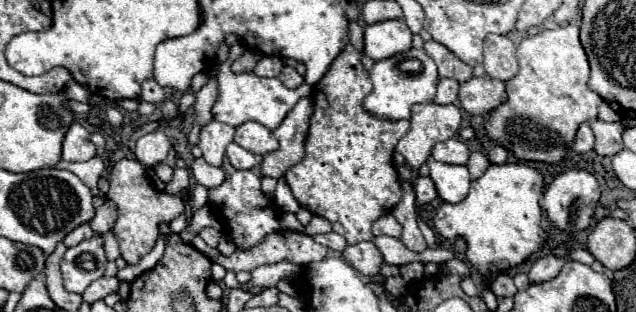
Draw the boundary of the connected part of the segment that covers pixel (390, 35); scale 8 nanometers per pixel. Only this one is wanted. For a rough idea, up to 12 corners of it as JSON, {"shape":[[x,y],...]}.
{"shape":[[404,20],[364,30],[362,54],[374,62],[412,46]]}

